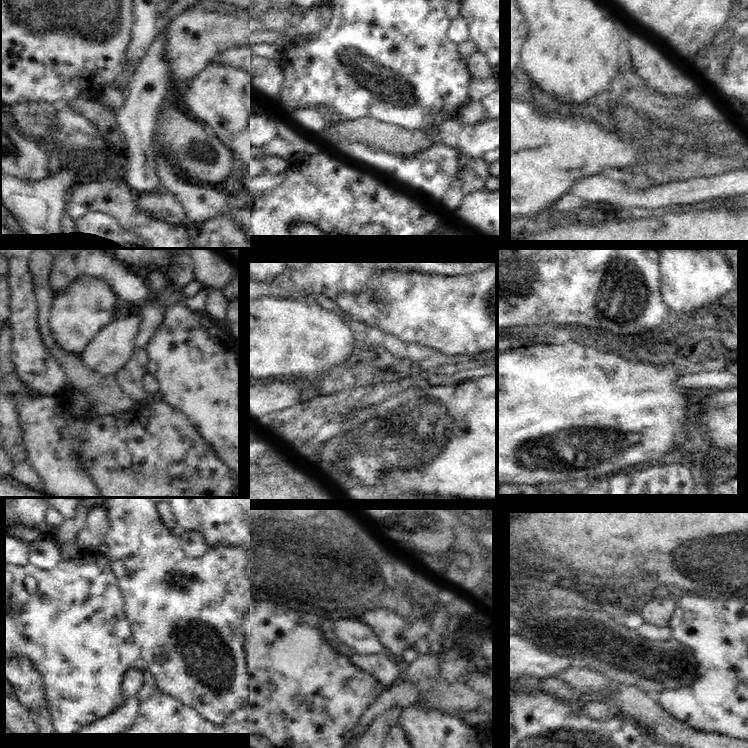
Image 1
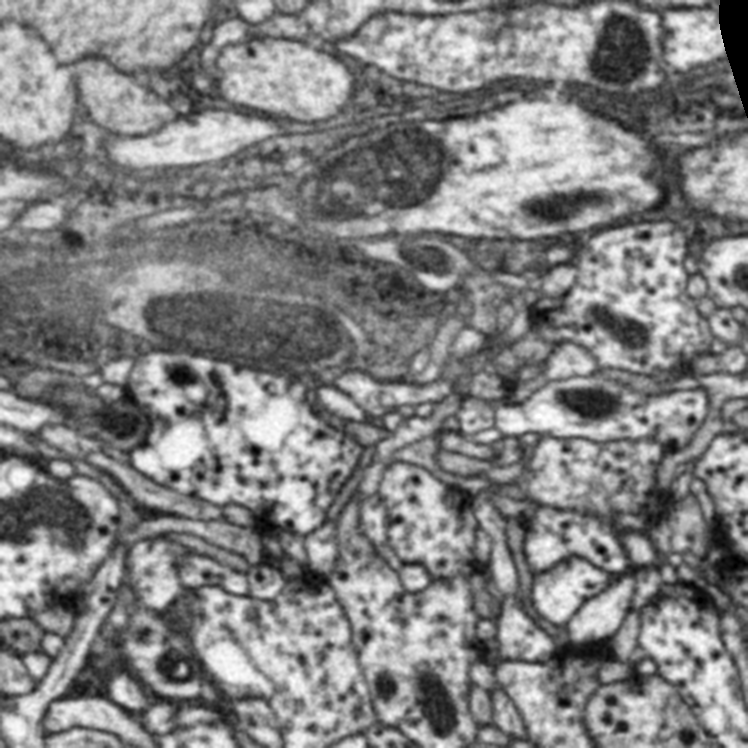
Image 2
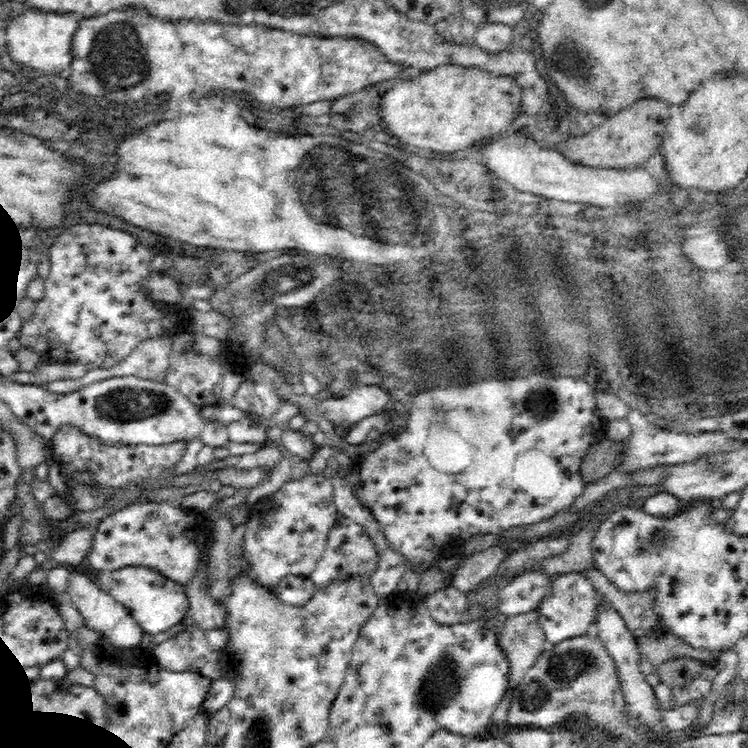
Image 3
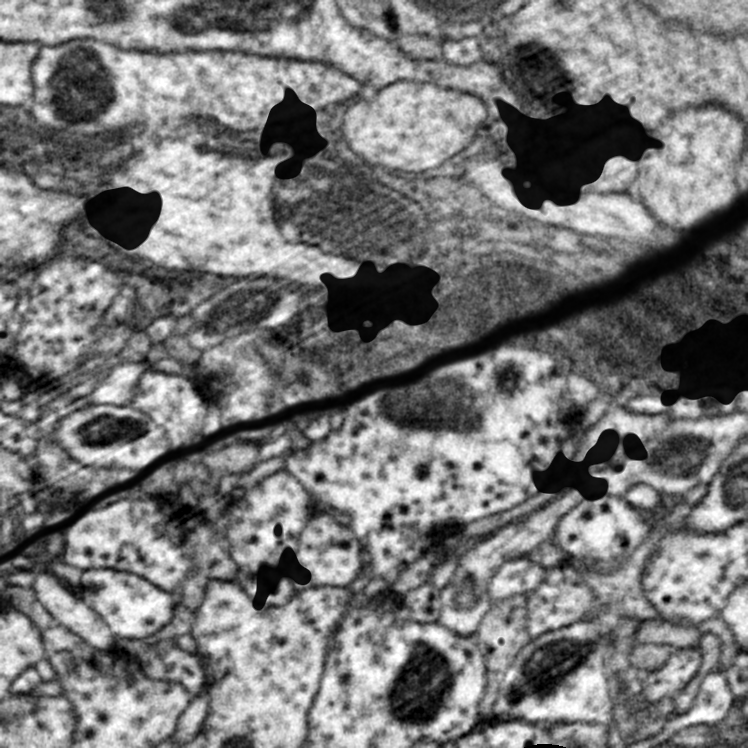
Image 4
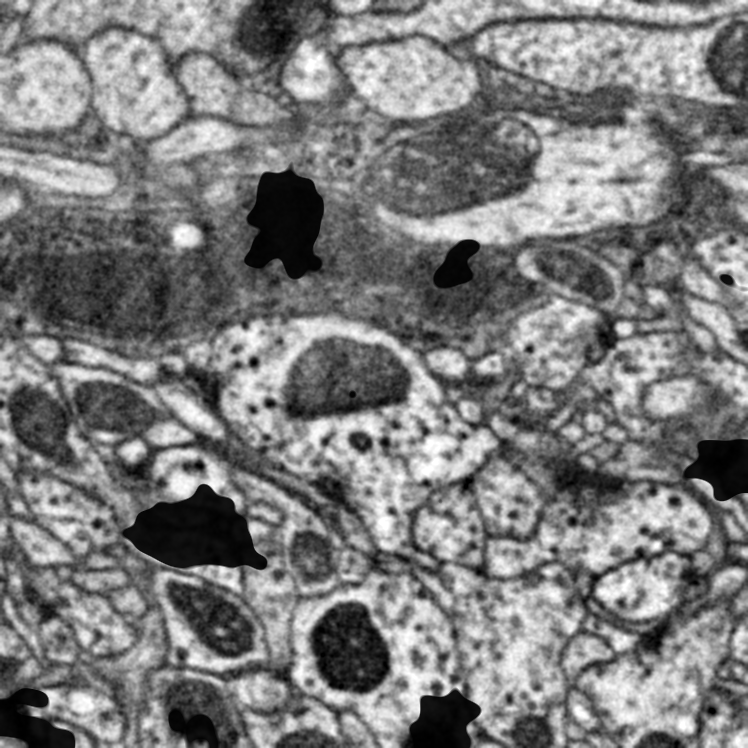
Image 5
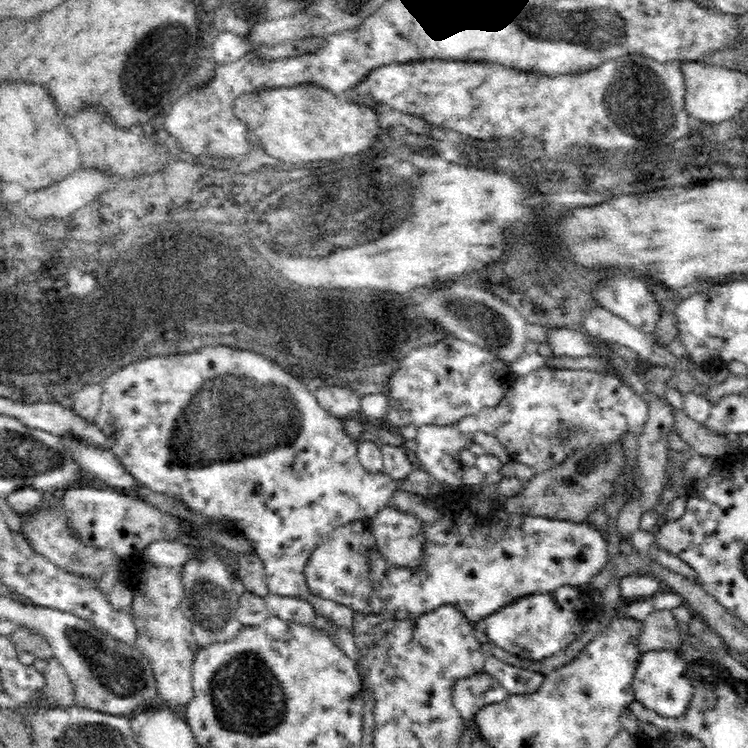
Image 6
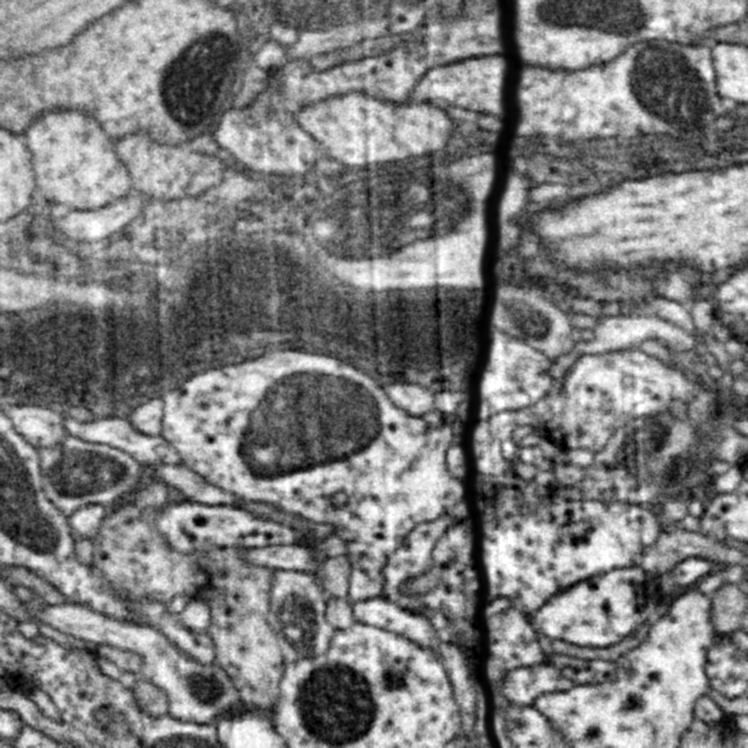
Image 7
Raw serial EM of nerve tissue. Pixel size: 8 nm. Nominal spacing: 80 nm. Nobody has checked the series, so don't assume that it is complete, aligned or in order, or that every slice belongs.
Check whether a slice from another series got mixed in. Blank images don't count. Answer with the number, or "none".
none

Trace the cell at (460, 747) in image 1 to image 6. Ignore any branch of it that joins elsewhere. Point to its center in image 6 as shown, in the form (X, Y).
(399, 534)

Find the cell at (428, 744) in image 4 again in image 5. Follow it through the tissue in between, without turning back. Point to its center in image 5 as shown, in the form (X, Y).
(362, 743)

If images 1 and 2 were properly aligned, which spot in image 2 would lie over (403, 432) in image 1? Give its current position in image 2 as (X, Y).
(397, 165)

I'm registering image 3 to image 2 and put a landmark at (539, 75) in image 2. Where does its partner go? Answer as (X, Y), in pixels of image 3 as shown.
(201, 83)

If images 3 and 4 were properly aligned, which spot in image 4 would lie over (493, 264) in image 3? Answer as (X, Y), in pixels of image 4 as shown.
(471, 286)

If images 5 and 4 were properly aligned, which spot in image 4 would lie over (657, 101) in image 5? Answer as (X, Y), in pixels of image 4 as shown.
(158, 137)

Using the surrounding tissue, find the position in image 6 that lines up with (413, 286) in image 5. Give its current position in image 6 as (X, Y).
(307, 327)

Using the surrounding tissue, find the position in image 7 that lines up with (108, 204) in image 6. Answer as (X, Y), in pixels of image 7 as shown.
(164, 216)

